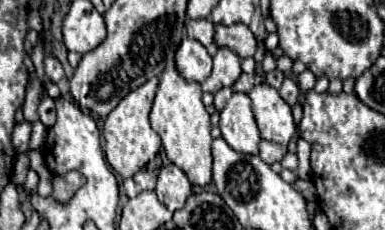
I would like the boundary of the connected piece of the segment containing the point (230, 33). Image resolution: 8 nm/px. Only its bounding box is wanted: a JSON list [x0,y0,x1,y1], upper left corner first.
[215,23,257,59]

